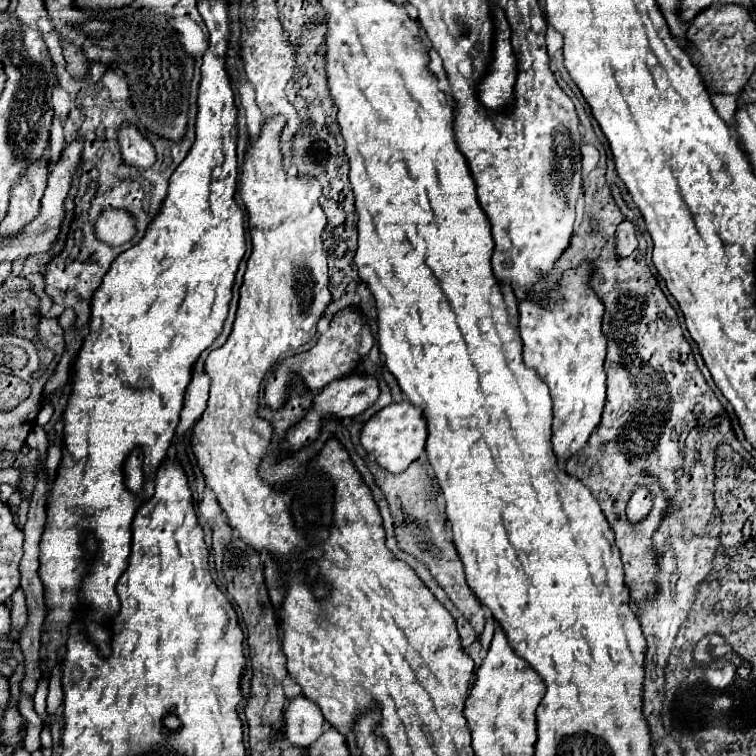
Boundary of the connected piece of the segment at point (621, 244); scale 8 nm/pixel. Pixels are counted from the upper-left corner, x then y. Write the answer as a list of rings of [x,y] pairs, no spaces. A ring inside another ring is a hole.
[[[622,221],[616,229],[616,255],[618,257],[628,257],[636,249],[636,233],[634,225],[630,221]]]

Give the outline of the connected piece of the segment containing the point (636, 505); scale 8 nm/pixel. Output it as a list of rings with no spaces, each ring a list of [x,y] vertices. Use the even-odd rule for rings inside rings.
[[[638,487],[626,507],[626,513],[628,513],[628,519],[630,521],[640,521],[648,515],[648,511],[652,509],[652,499],[650,499],[650,493],[644,489],[644,487]]]

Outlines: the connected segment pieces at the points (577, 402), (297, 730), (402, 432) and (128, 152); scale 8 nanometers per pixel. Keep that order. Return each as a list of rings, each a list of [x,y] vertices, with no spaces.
[[[588,263],[566,271],[560,281],[560,289],[548,303],[520,299],[520,337],[524,341],[524,363],[534,369],[550,389],[554,403],[552,445],[562,463],[574,457],[588,443],[588,437],[600,425],[600,415],[606,401],[606,337],[600,329],[604,305],[588,287],[588,273]]]
[[[296,695],[284,709],[284,737],[296,747],[310,747],[324,733],[324,717],[316,703]]]
[[[406,399],[402,403],[392,403],[384,409],[380,409],[370,421],[364,423],[360,433],[360,443],[370,459],[374,459],[380,467],[400,473],[404,471],[412,461],[418,459],[418,455],[424,451],[426,443],[426,421],[422,417],[422,411],[408,403]]]
[[[122,123],[118,129],[118,143],[124,163],[140,169],[148,169],[156,161],[156,149],[152,141],[136,129],[132,123]]]

